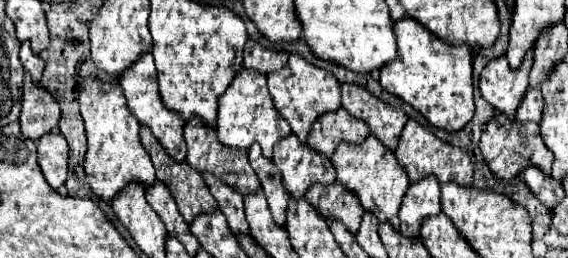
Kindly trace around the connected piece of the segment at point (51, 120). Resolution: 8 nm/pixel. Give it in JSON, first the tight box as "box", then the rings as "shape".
{"box":[21,76,61,140],"shape":[[[25,76],[23,84],[23,110],[21,110],[21,132],[31,140],[39,140],[57,128],[61,120],[61,110],[57,100],[41,86],[31,82],[31,76]]]}

